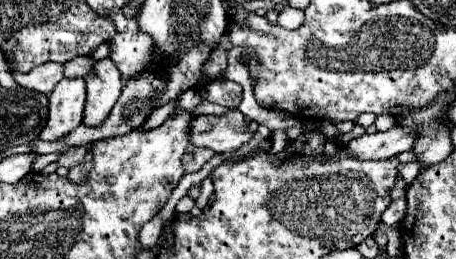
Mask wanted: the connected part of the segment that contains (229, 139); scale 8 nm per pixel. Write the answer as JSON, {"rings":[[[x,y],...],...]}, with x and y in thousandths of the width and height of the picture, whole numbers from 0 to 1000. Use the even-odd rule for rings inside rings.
{"rings":[[[504,425],[496,440],[439,440],[421,448],[412,486],[412,541],[434,571],[456,571],[469,587],[509,587],[539,556],[566,479],[535,479],[526,425]]]}

